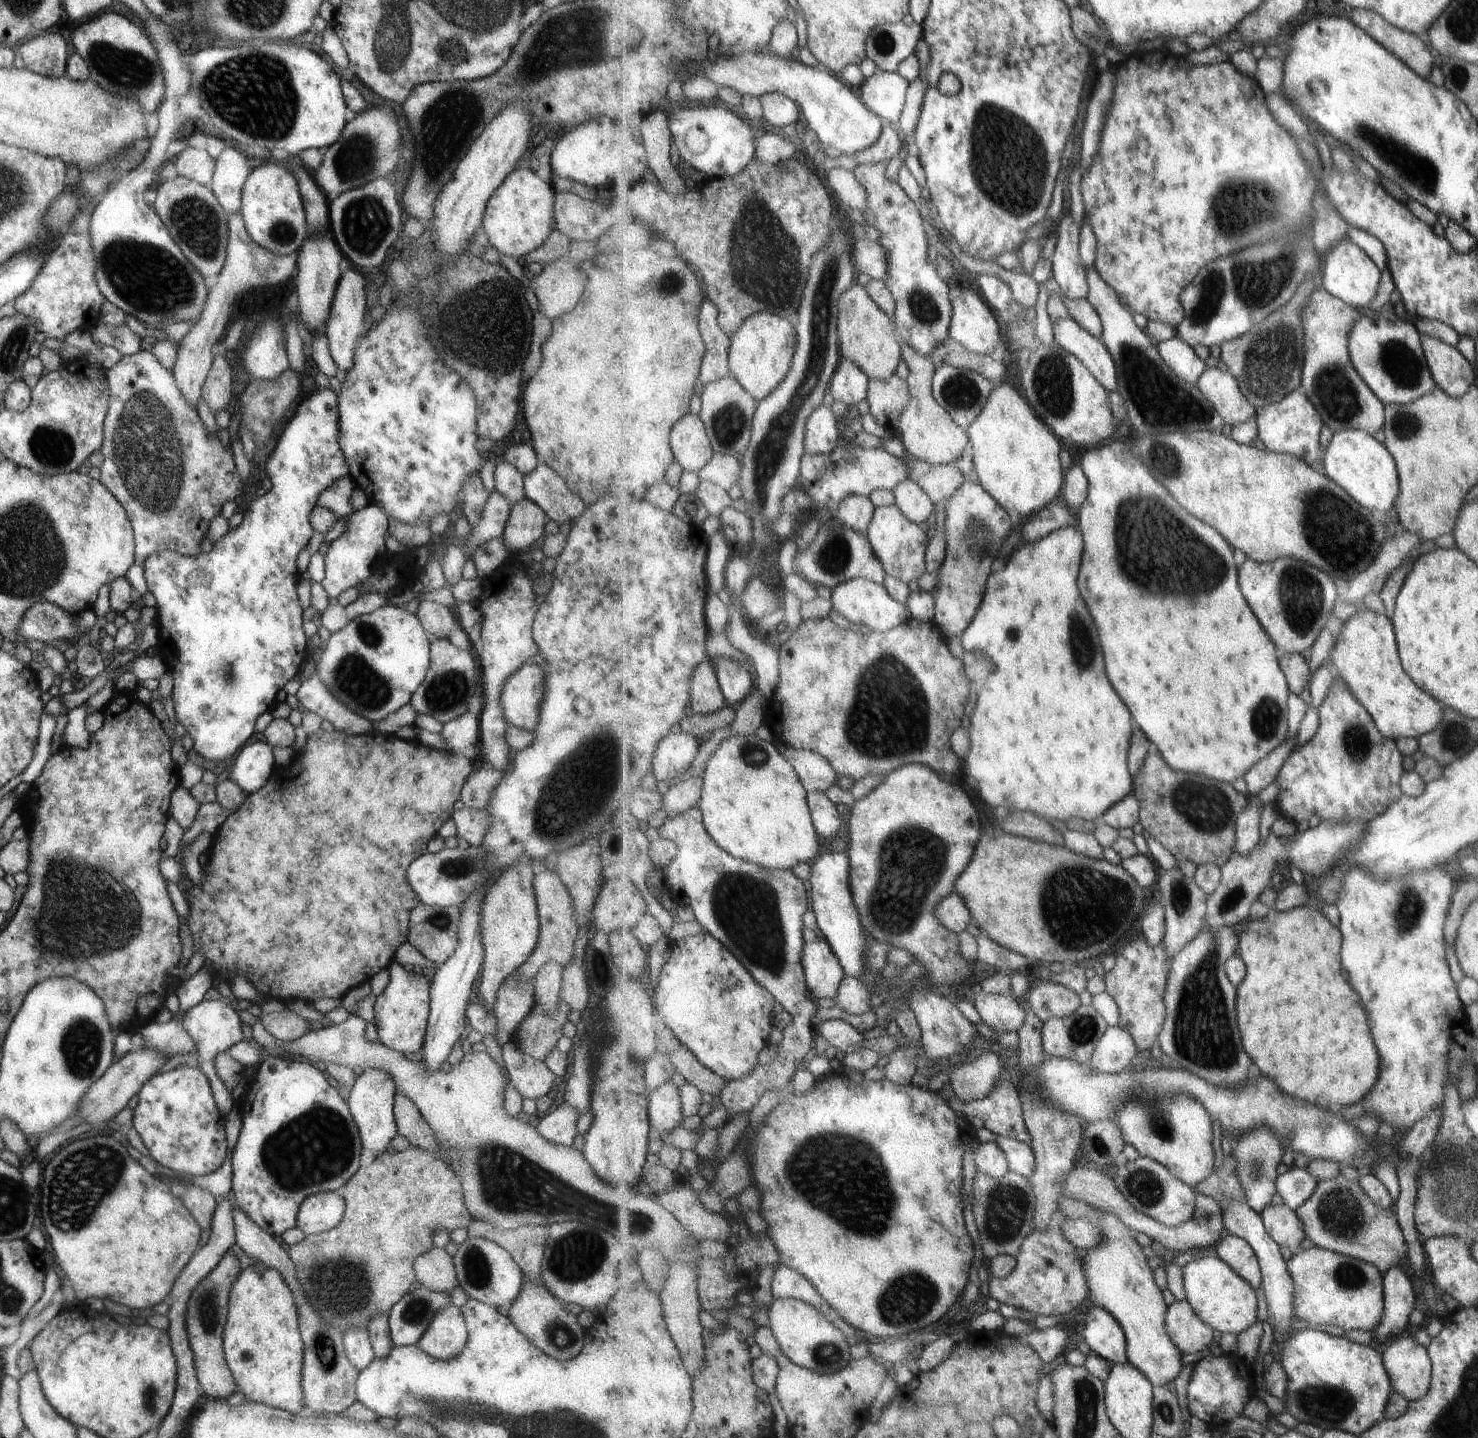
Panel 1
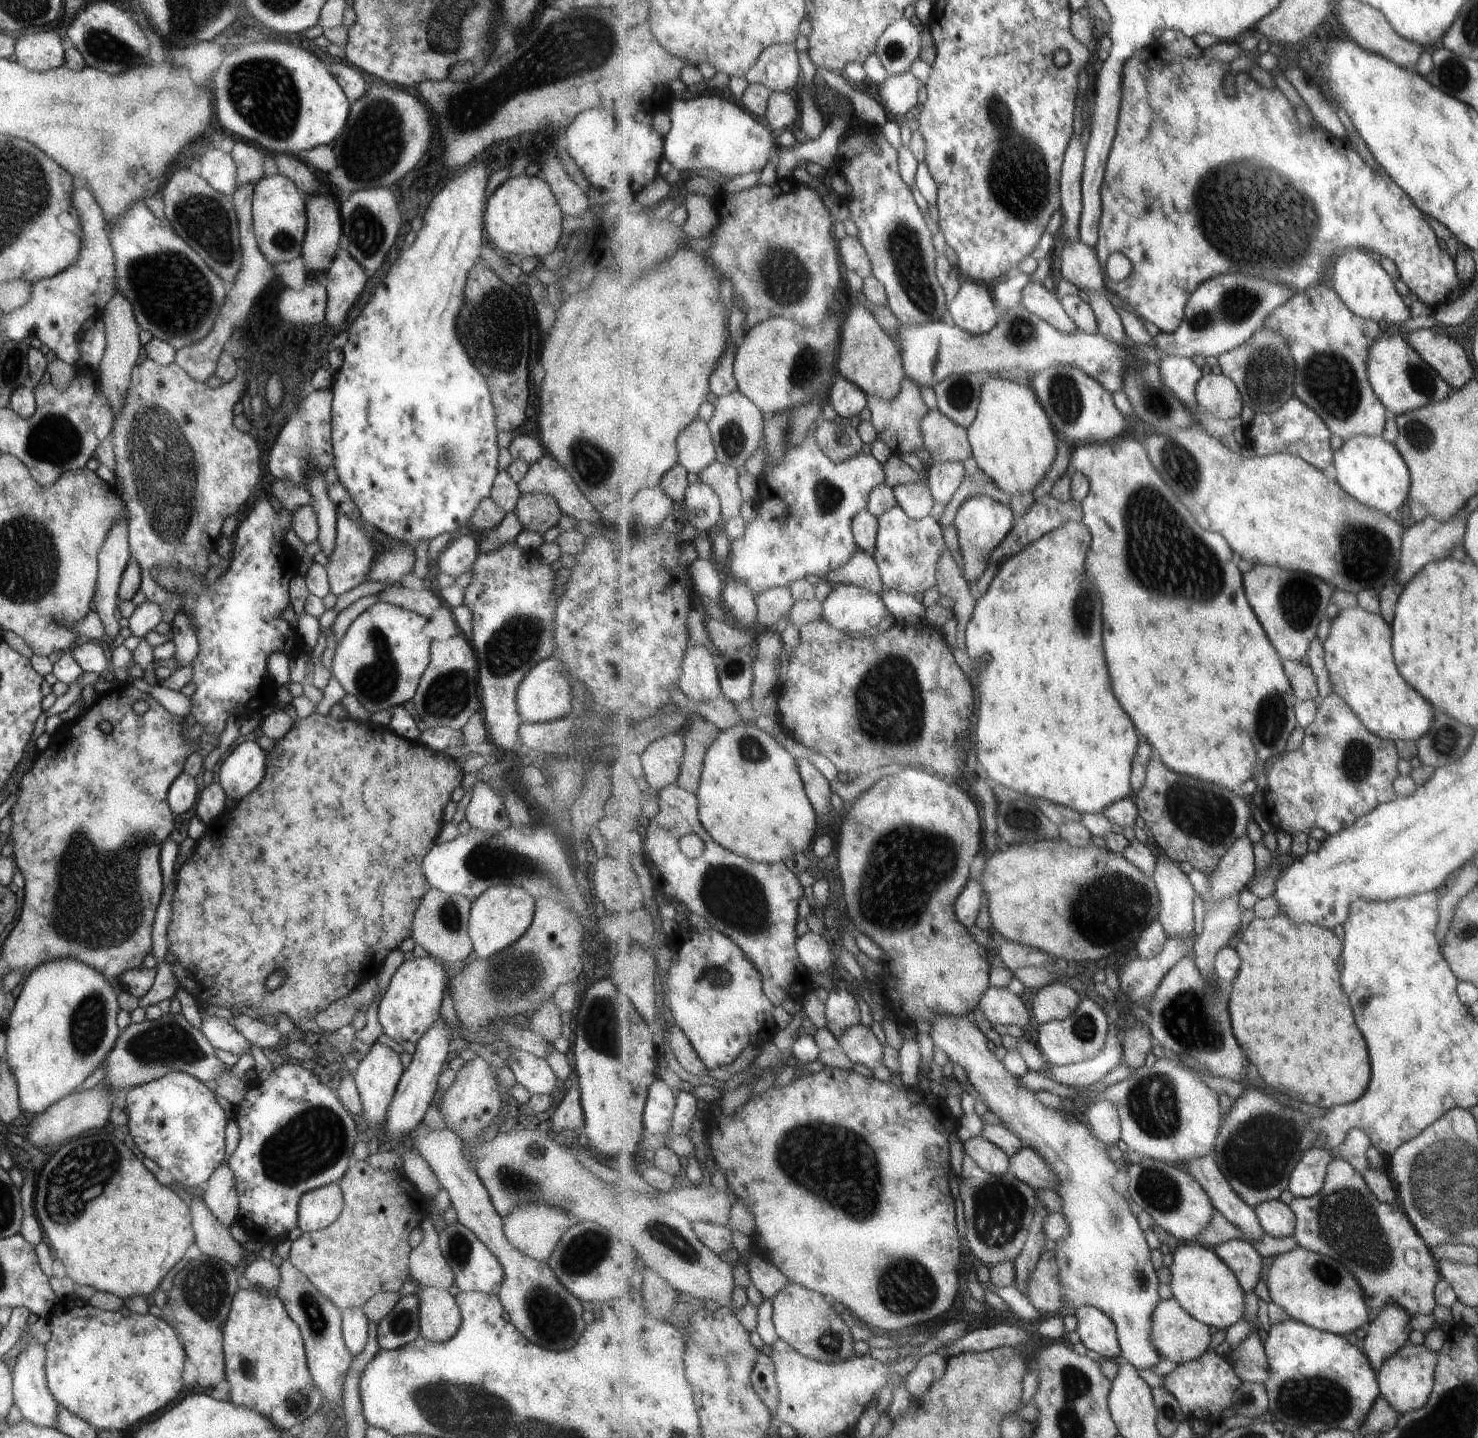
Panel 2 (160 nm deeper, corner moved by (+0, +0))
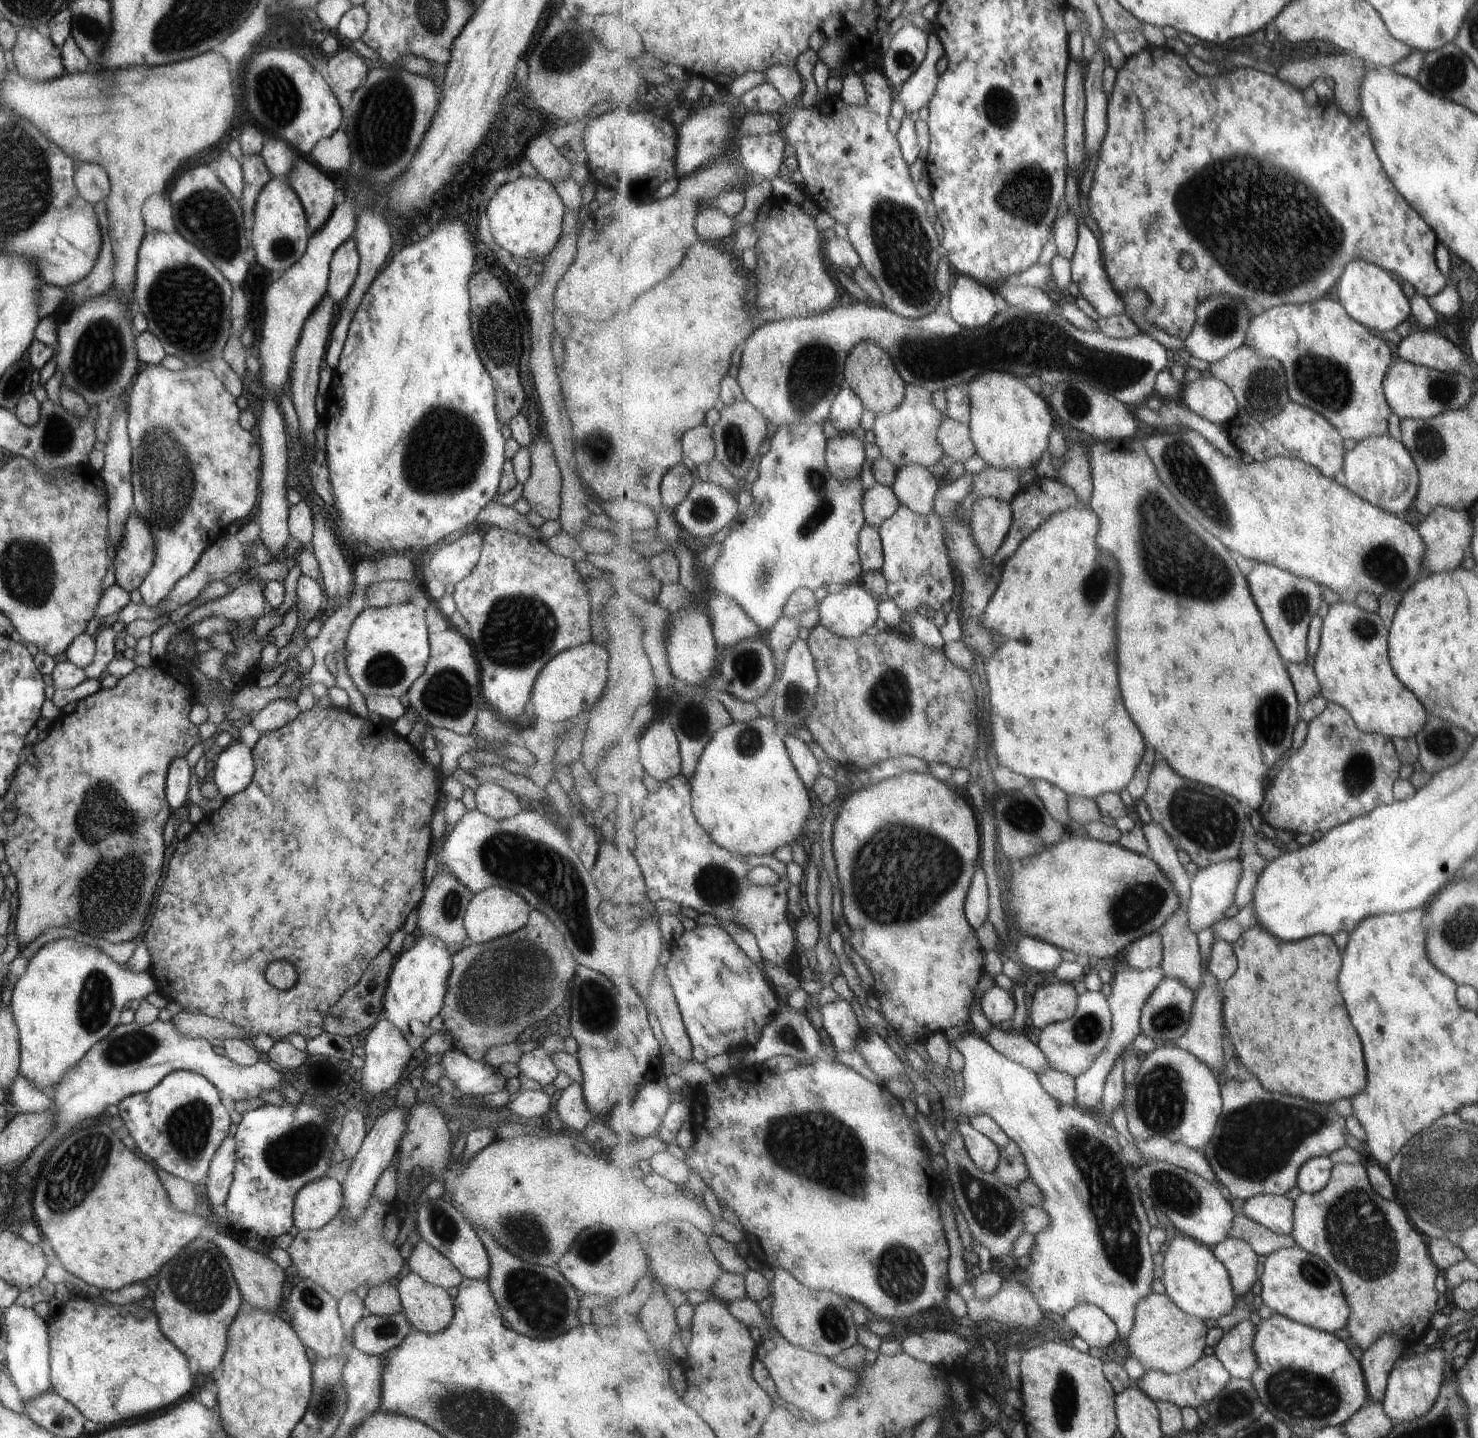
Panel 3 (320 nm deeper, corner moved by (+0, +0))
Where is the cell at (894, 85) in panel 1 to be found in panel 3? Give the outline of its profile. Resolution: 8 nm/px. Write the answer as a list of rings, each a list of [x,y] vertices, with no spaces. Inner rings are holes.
[[[933,33],[929,36],[928,56],[924,64],[921,64],[919,71],[899,88],[899,98],[909,114],[928,107],[929,102],[937,93],[940,78],[937,64],[943,56],[946,57],[943,44]]]

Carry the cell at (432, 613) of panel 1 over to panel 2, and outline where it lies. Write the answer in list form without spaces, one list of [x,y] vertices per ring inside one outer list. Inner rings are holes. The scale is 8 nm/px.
[[[400,586],[383,588],[377,595],[380,602],[387,602],[394,606],[415,612],[419,616],[429,620],[431,614],[441,606],[440,600],[431,590],[411,590]]]

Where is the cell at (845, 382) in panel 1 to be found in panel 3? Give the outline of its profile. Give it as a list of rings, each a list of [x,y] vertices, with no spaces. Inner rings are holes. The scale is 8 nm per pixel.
[[[846,384],[841,388],[839,396],[833,402],[831,420],[840,432],[859,433],[861,416],[865,406],[861,398]]]

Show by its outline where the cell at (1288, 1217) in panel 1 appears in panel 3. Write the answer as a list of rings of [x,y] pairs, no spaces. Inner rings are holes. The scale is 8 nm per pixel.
[[[1261,1195],[1247,1199],[1243,1214],[1275,1234],[1291,1236],[1294,1226],[1294,1201],[1287,1196]]]

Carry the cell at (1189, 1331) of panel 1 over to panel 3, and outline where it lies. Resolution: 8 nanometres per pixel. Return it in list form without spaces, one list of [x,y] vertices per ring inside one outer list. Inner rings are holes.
[[[1153,1293],[1137,1306],[1136,1324],[1122,1344],[1150,1371],[1179,1373],[1193,1367],[1205,1355],[1207,1330],[1203,1320],[1184,1312],[1166,1293]]]

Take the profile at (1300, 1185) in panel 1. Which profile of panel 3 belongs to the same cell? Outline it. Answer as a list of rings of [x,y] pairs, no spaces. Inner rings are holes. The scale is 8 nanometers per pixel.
[[[1318,1157],[1305,1162],[1299,1172],[1298,1188],[1302,1193],[1321,1192],[1331,1181],[1333,1166],[1330,1157]]]

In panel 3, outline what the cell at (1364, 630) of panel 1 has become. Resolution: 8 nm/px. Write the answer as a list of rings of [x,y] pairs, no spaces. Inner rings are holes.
[[[1353,600],[1336,602],[1324,618],[1314,669],[1320,678],[1324,700],[1343,706],[1359,729],[1369,735],[1407,740],[1425,726],[1427,710],[1393,671],[1389,640],[1390,629],[1378,613],[1361,609]]]

